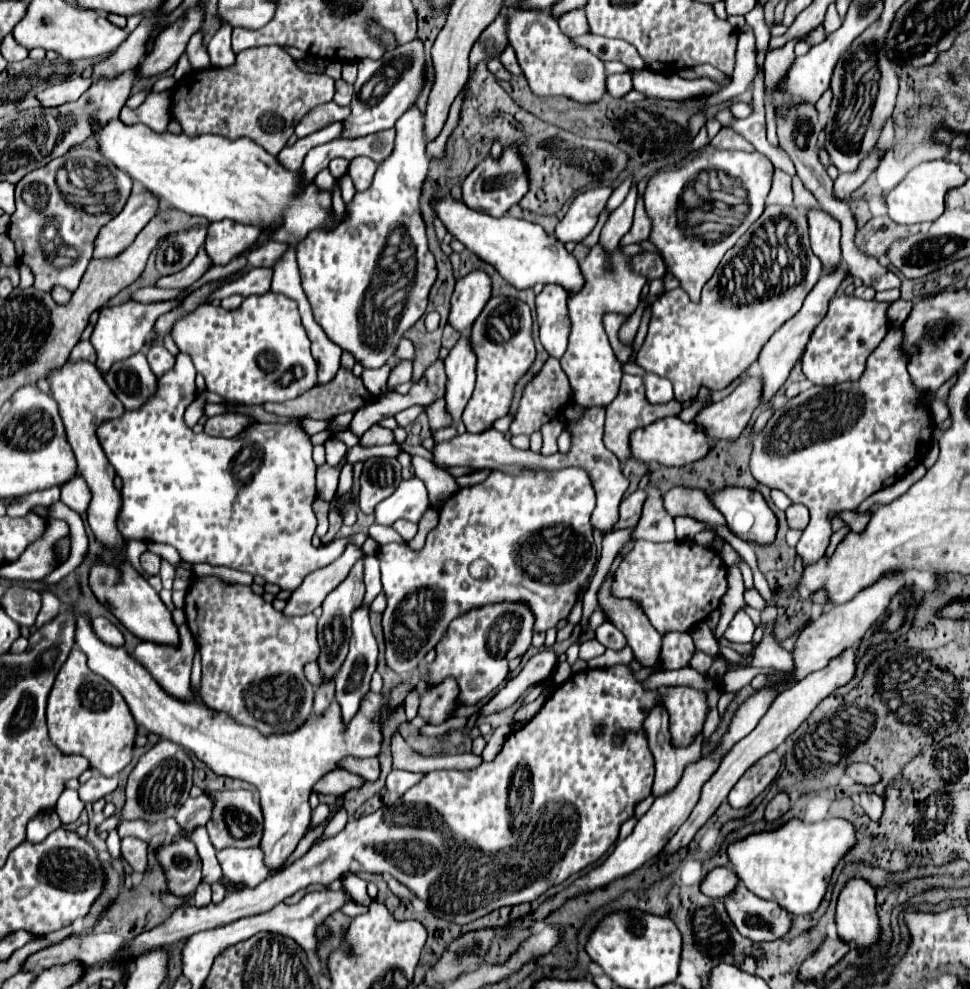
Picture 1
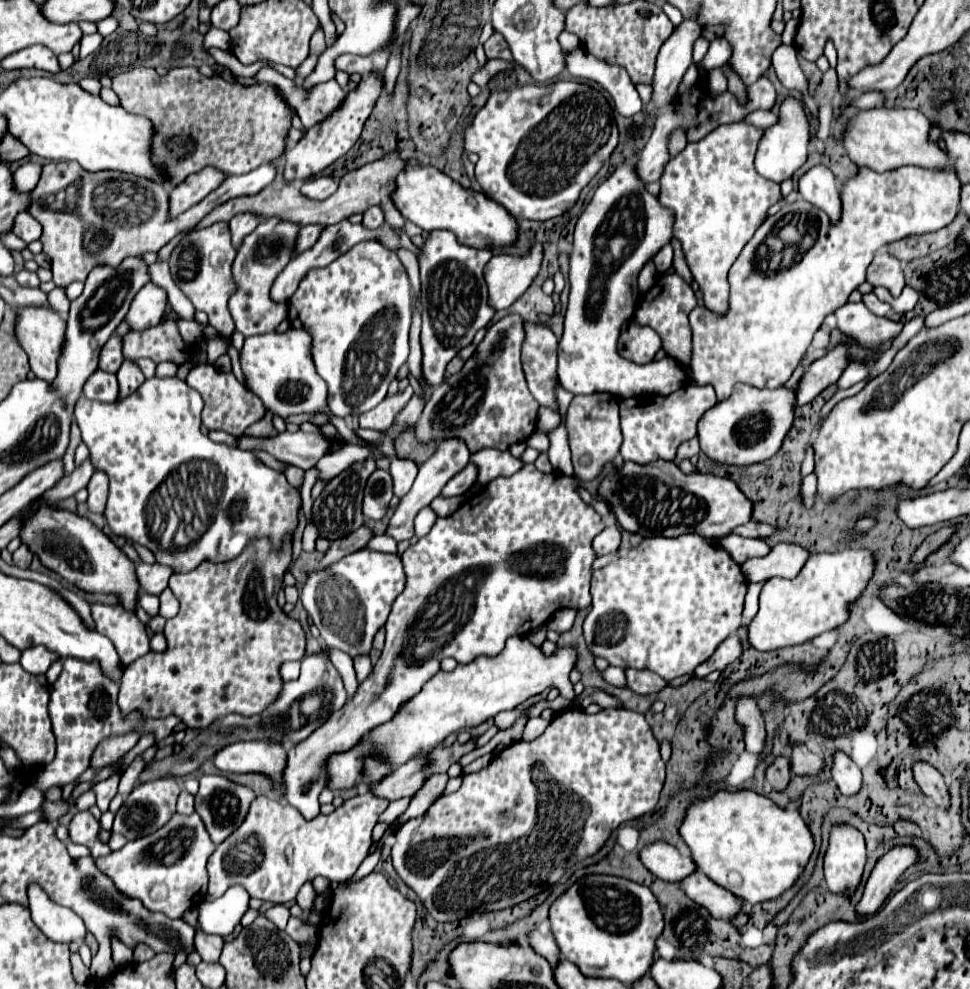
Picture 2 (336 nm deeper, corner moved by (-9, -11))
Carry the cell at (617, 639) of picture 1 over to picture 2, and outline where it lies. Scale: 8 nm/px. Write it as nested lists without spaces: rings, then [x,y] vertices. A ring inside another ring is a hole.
[[[627,669],[627,687],[639,695],[651,695],[665,689],[669,683],[647,669]]]

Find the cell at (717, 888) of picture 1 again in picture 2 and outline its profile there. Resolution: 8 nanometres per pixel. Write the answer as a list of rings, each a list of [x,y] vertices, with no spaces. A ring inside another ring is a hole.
[[[653,841],[639,853],[641,863],[659,879],[677,883],[695,871],[695,863],[665,841]]]

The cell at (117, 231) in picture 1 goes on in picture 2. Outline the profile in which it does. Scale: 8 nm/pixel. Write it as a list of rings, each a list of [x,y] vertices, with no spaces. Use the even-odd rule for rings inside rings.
[[[203,167],[197,173],[191,173],[183,183],[179,183],[169,197],[169,211],[173,217],[181,215],[189,207],[203,201],[211,191],[215,191],[227,175],[223,171],[217,171],[217,167]]]

